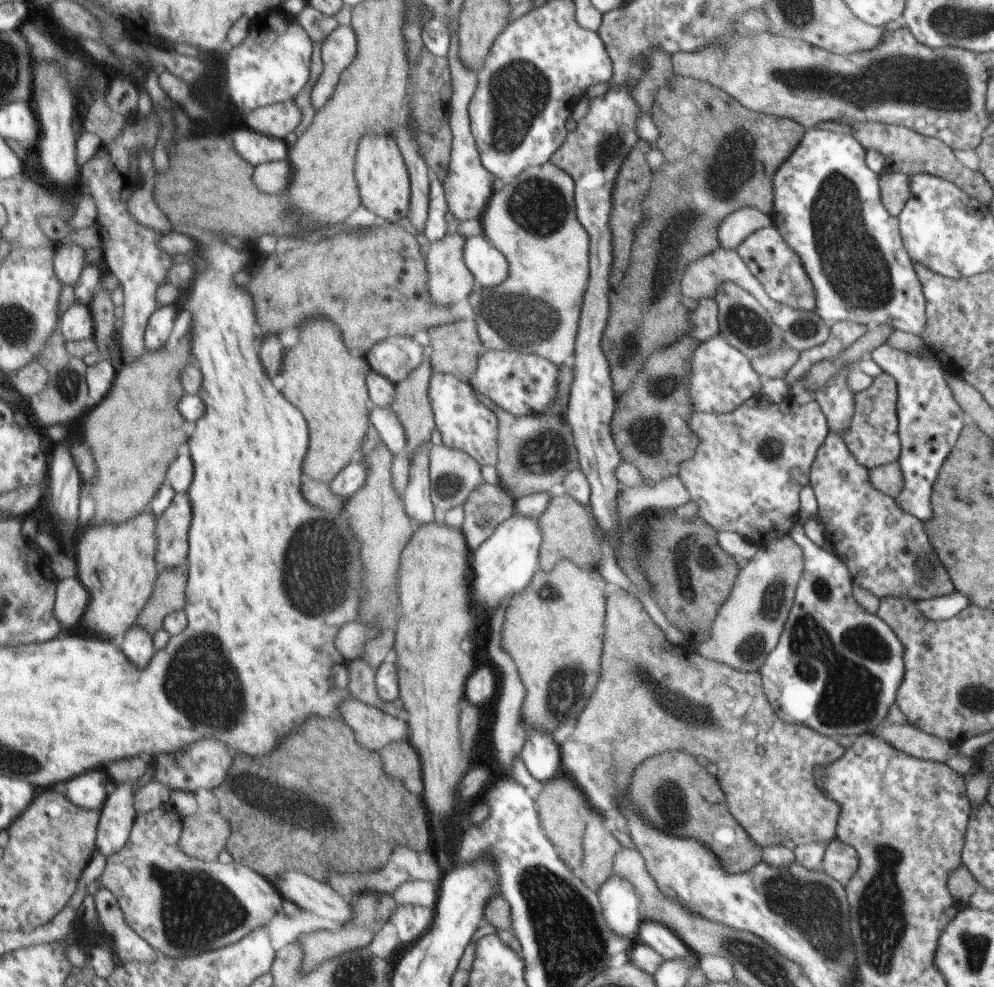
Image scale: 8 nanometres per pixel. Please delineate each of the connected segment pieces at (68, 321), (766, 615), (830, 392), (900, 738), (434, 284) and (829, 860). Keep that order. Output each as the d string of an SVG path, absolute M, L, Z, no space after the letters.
M76 303L61 318L61 329L67 340L94 339L96 334L95 316L91 304Z
M789 534L774 537L774 540L769 540L765 545L760 546L758 552L742 568L733 594L722 605L721 611L714 619L712 637L702 644L698 644L697 652L706 659L730 664L731 667L739 671L760 671L768 654L778 644L790 609L796 602L797 584L804 570L805 559L802 547Z
M864 358L848 364L834 380L830 381L832 384L820 387L813 394L821 411L826 416L828 438L830 435L843 436L854 418L857 397L853 391L846 387L846 379L852 367L862 360Z
M897 704L890 707L888 720L881 726L880 731L886 737L888 744L909 753L911 757L941 763L944 758L959 752L958 746L954 747L937 736L909 726L906 715Z
M450 228L443 239L432 242L426 252L426 270L428 272L428 288L430 296L441 305L452 306L468 298L473 286L473 276L464 264L463 246L467 237L457 233L455 228Z
M838 839L830 841L824 852L819 870L845 885L858 870L858 867L859 854L857 850Z

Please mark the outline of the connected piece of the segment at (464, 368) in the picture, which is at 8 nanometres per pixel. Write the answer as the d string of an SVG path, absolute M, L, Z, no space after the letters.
M454 321L432 327L429 332L433 348L430 360L434 373L452 373L470 380L480 362L480 337L475 321Z

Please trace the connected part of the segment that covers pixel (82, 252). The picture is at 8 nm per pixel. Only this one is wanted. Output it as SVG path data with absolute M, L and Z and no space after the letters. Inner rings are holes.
M79 241L58 246L56 248L55 264L65 286L76 285L87 267L86 249Z

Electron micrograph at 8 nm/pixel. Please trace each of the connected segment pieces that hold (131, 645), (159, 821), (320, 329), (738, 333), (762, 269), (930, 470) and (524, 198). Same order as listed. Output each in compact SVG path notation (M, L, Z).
M137 622L121 640L123 651L140 667L148 668L158 651L155 636Z
M164 806L139 814L130 842L116 856L107 858L106 872L100 878L102 885L118 897L128 924L158 952L174 958L186 958L224 949L270 924L274 916L284 910L284 896L277 886L248 864L205 862L188 856L180 844L182 830L184 816L172 807Z
M326 320L310 322L302 330L302 344L296 348L294 356L292 356L292 350L288 352L286 364L284 364L284 378L286 378L284 392L286 392L286 396L290 396L290 400L294 400L294 404L298 404L298 408L302 408L302 412L306 412L306 416L310 416L310 430L312 430L314 440L312 440L312 454L306 460L306 470L308 470L308 466L314 468L312 478L329 485L332 484L345 470L346 464L350 462L346 458L356 452L356 448L364 436L364 426L369 424L369 412L366 405L369 391L365 380L369 370L370 366L367 361L364 362L362 356L352 356L348 352L338 326L334 326L332 322L326 322Z
M734 283L720 285L715 301L719 306L720 336L745 353L752 362L774 354L786 344L783 339L783 332L768 316L768 311L740 286Z
M774 224L750 234L735 251L773 301L801 311L816 312L817 300L811 278L806 274L798 254L785 241Z
M884 343L868 356L880 368L894 377L899 396L901 458L899 463L905 478L905 488L896 500L909 513L926 522L933 517L929 496L939 468L956 444L963 426L967 423L959 402L953 395L952 383L945 370L932 359L909 355Z
M550 162L525 168L516 179L505 183L500 192L494 191L480 221L483 234L506 257L509 277L497 287L478 291L482 300L478 312L482 312L504 342L509 341L521 352L527 352L532 344L540 344L539 355L559 367L574 356L582 296L589 286L588 234L577 217L576 182L569 173Z

